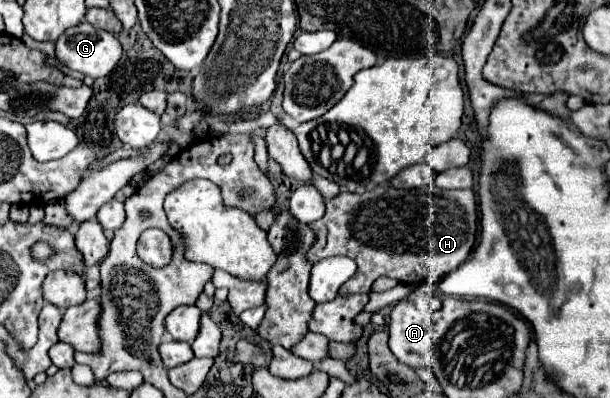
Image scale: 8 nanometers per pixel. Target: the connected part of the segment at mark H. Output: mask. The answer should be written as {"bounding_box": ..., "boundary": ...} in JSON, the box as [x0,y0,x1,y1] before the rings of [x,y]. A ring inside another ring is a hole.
{"bounding_box":[307,184,477,294],"boundary":[[[435,184],[425,186],[421,190],[395,190],[393,186],[375,186],[373,190],[367,190],[363,194],[341,192],[335,198],[325,200],[325,216],[321,218],[321,222],[327,228],[327,242],[324,231],[315,230],[313,224],[310,224],[316,239],[311,250],[307,252],[309,262],[315,264],[321,258],[329,256],[347,256],[357,262],[357,272],[341,286],[341,294],[369,292],[371,284],[379,276],[389,276],[403,284],[417,284],[423,282],[423,278],[429,284],[437,284],[445,274],[461,266],[475,246],[477,202],[473,190],[441,190]]]}

